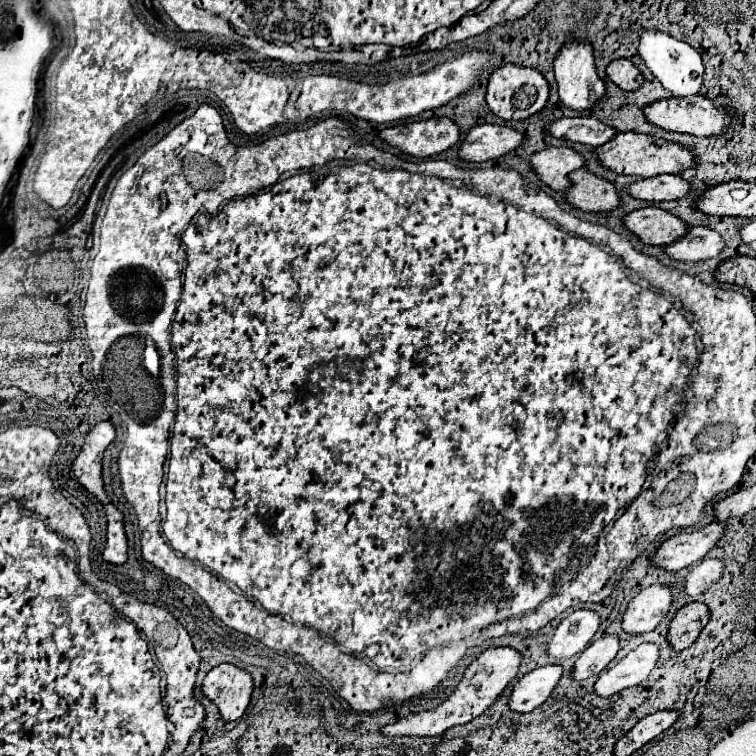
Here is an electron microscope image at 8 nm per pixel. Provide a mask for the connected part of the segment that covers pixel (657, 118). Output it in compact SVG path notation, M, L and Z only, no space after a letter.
M685 96L685 98L665 98L665 100L657 100L651 102L643 108L643 114L647 118L647 122L663 128L663 130L671 130L671 132L687 132L693 136L717 136L721 132L727 130L731 116L727 110L715 106L709 98L705 96Z

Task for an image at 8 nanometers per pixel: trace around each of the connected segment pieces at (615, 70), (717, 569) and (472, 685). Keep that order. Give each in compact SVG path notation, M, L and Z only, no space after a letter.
M613 60L607 66L607 78L621 90L639 90L643 84L641 72L631 64L631 60Z
M711 558L701 560L685 576L685 594L687 596L703 594L707 588L711 588L713 582L721 578L721 572L723 572L723 560L711 560Z
M515 648L485 650L477 660L473 660L469 664L469 668L465 670L455 692L451 692L449 698L445 698L437 708L425 710L419 714L409 714L397 722L391 722L381 728L381 734L389 736L389 738L395 738L395 736L439 736L445 730L449 730L451 726L467 724L469 720L483 714L497 700L497 696L505 690L505 686L517 676L519 662L521 662L521 654Z

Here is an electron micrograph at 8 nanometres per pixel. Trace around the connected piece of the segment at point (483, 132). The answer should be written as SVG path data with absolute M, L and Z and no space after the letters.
M481 124L473 126L465 140L459 144L459 158L467 162L487 162L497 160L499 156L515 150L521 144L523 136L507 126L495 124Z

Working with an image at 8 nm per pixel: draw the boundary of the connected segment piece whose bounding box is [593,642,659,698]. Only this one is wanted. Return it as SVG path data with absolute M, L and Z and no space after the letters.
M649 642L649 644L637 646L623 660L605 668L599 674L599 678L593 686L595 694L609 698L609 696L621 692L623 688L641 684L649 676L649 672L655 668L657 658L659 658L659 646L657 644Z

